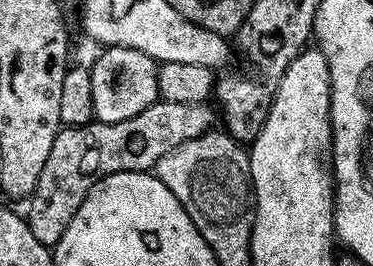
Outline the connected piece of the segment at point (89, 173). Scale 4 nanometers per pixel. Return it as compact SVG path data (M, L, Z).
M159 99L152 107L140 111L140 115L124 119L124 123L92 120L87 125L59 129L56 143L52 143L52 151L44 163L44 171L40 171L40 179L36 179L34 194L28 198L27 205L30 206L24 209L32 235L36 235L40 243L51 247L57 245L64 231L68 231L72 215L76 215L80 203L84 203L98 178L107 177L110 173L153 170L154 164L180 147L180 143L196 139L215 128L216 113L208 106L206 103L168 103Z

